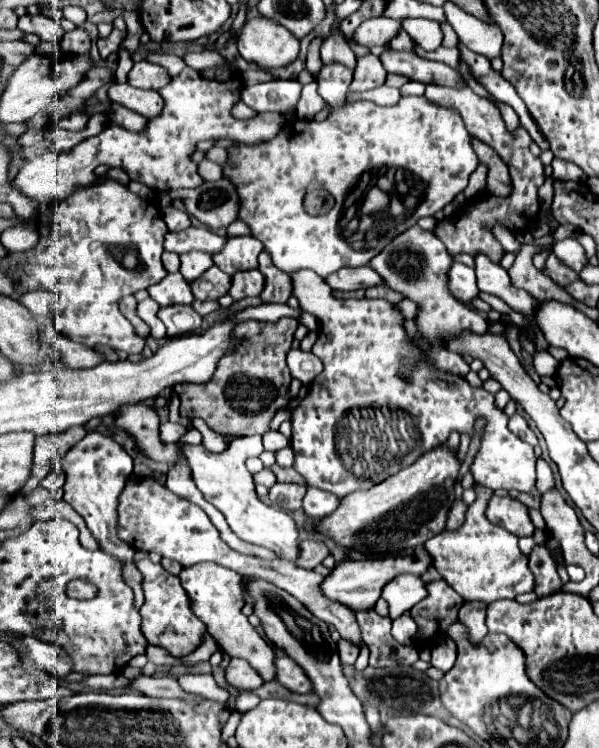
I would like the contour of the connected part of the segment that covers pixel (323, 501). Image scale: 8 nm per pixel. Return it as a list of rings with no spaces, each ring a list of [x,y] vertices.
[[[308,488],[304,500],[302,500],[302,510],[314,518],[314,520],[320,520],[328,514],[332,514],[340,504],[340,498],[330,494],[330,492],[324,492],[324,490],[318,490],[318,488]]]

